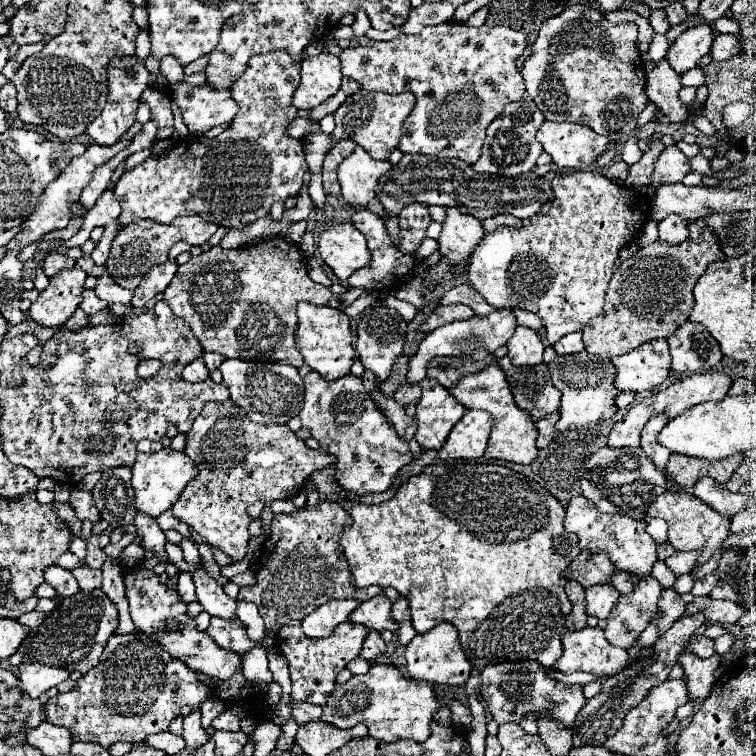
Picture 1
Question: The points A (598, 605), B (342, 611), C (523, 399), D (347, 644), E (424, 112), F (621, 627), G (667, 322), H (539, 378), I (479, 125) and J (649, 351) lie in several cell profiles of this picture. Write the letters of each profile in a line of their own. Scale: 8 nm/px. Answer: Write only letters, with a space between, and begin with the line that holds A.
A
B
C H
D
E I
F
G
J

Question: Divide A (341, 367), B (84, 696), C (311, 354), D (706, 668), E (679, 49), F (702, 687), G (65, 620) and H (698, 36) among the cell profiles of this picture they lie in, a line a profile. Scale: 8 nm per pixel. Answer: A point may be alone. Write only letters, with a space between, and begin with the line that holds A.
A C
B
D F
E H
G

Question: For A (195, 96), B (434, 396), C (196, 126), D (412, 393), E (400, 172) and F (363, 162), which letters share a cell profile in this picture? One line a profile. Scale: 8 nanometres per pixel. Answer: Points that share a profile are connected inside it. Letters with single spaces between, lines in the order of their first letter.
A C
B
D
E
F

